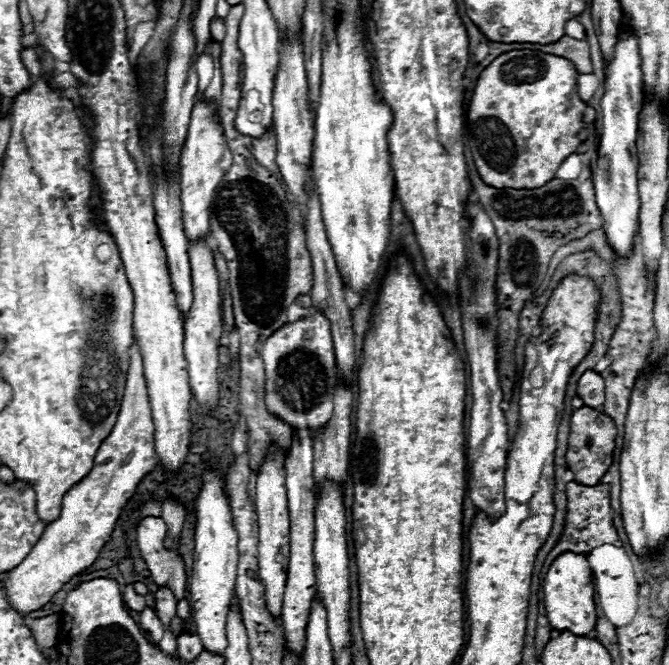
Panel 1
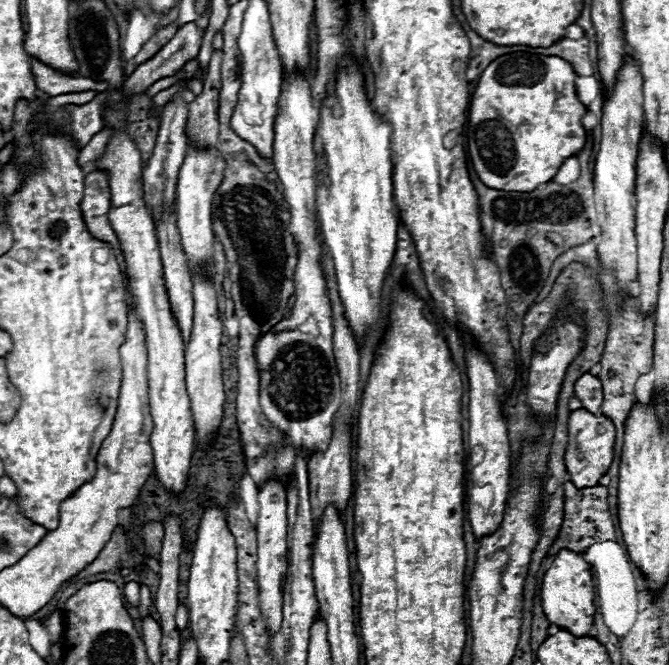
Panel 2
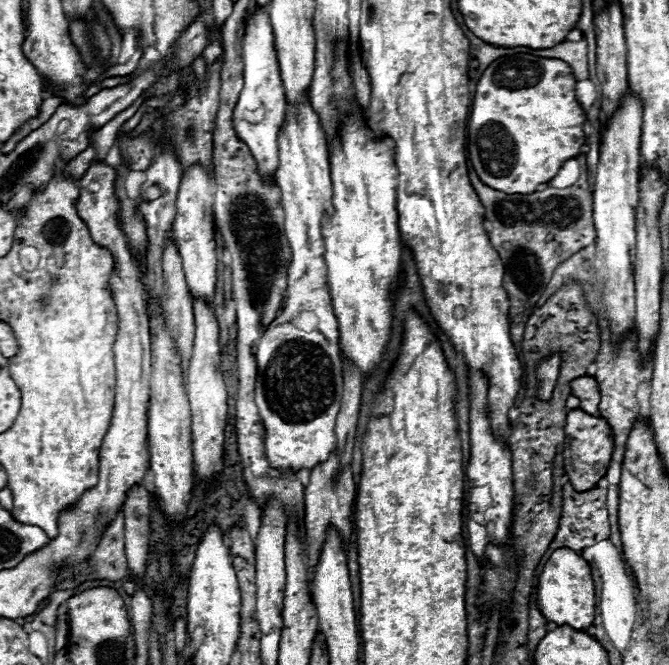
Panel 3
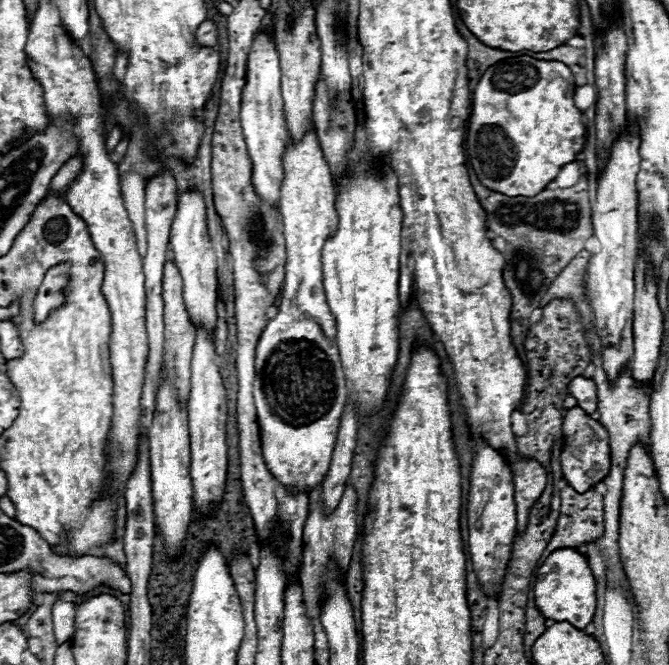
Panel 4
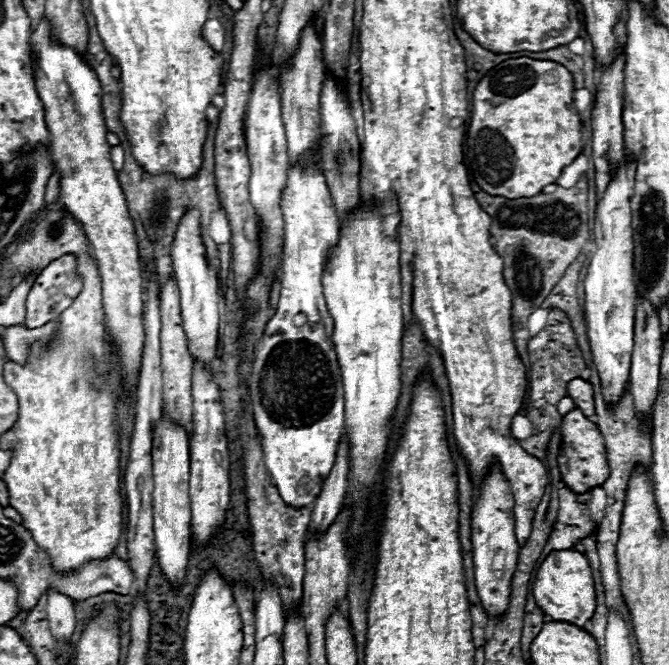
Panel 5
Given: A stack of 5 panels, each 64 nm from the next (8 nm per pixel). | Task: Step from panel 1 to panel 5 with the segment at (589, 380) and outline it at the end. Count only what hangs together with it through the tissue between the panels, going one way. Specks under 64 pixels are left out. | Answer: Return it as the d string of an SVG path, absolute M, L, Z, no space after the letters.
M574 378L566 386L566 394L574 400L574 406L580 408L582 414L586 414L586 418L590 418L594 414L594 392L592 392L590 382L586 382L582 378Z

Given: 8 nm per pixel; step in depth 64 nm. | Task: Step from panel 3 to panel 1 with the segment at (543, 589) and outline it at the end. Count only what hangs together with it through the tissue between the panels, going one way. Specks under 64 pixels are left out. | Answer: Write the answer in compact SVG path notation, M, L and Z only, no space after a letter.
M566 552L566 554L560 554L552 562L544 578L544 608L546 608L550 626L558 628L560 632L570 632L574 636L586 636L588 632L594 630L596 626L594 582L592 582L592 570L584 554Z

